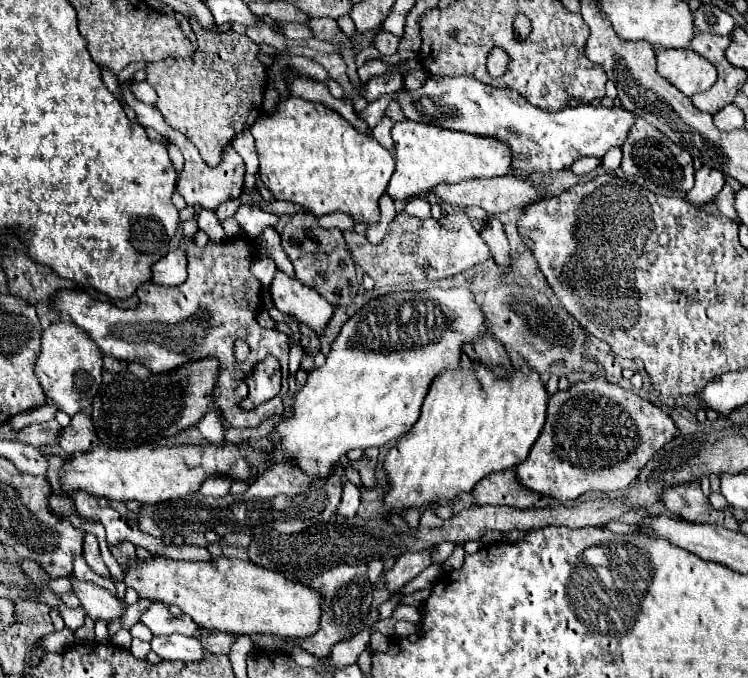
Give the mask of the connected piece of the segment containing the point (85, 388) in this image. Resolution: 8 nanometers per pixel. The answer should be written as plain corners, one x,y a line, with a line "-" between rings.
58,321
42,333
42,351
36,361
36,377
44,389
48,401
56,403
60,411
74,417
86,411
96,397
102,383
102,353
84,331
74,327
74,323

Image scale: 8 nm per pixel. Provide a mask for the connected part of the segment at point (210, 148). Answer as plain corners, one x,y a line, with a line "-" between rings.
234,31
222,35
200,35
200,49
198,55
192,59
162,59
158,63
146,65
146,81
156,89
158,101
156,109
162,113
164,121
184,133
200,151
204,163
216,165
220,163
222,147
226,147
236,133
248,129
260,115
264,89
266,89
266,69
258,59
258,45
252,43
246,35
238,35

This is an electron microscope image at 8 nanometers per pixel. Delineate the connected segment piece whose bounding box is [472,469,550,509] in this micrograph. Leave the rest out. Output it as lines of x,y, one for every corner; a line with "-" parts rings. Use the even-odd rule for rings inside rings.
500,471
484,477
474,491
472,491
476,505
506,505
516,509
528,509
528,507
548,507
550,499
544,495
532,495
532,491
524,491
524,487
518,487
516,483
516,471

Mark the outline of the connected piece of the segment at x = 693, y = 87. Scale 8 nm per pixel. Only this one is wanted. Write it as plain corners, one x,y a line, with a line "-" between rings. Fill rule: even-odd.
662,49
656,59
658,75
670,81
686,97
708,91
716,83
716,67
692,49

